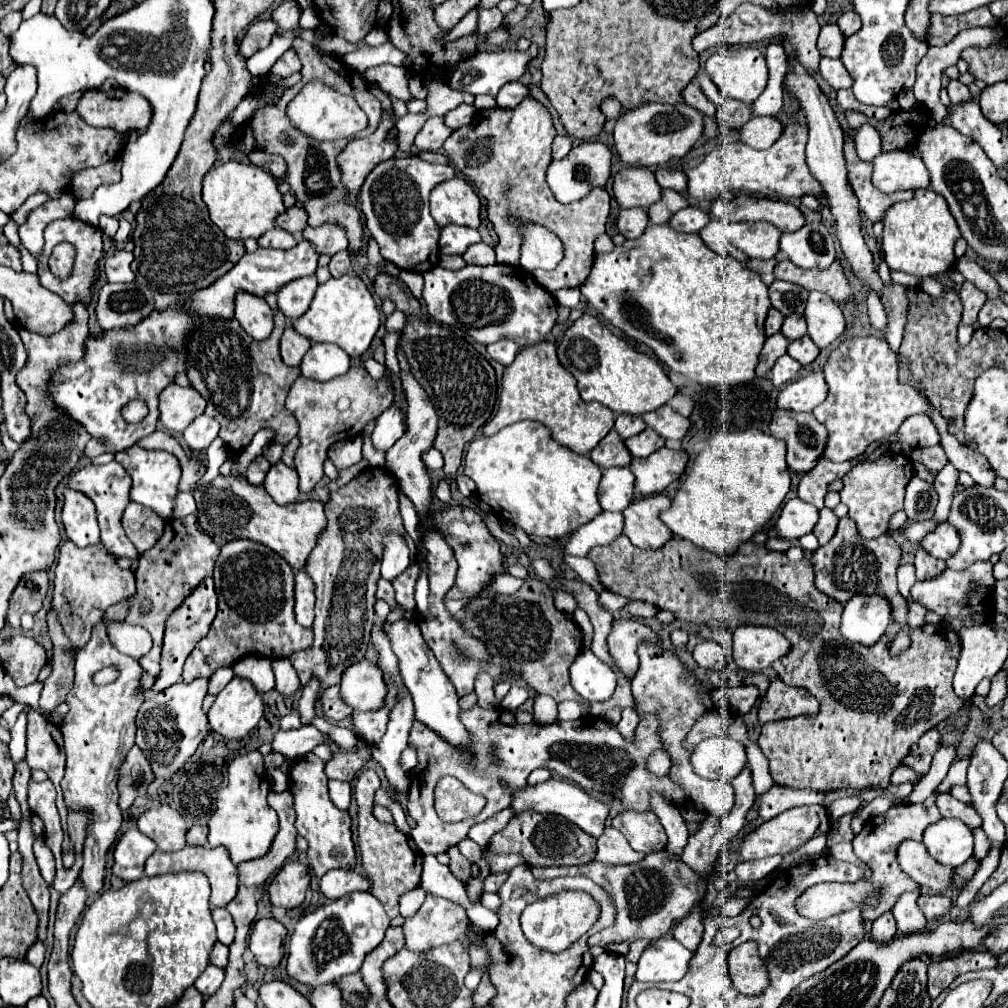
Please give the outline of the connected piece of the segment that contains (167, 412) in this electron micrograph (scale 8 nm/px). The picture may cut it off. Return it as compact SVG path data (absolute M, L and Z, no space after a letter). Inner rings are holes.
M171 383L159 395L159 419L167 431L183 433L199 415L203 415L205 405L207 401L193 387Z

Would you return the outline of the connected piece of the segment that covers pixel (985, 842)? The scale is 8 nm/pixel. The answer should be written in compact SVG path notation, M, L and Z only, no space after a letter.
M973 829L973 837L975 837L975 857L979 861L983 861L989 853L989 839L985 837L985 831L983 829Z

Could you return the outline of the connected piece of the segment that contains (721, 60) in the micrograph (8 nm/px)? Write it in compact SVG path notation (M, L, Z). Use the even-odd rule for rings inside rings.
M743 47L743 49L723 49L711 55L705 61L705 71L711 77L711 81L719 87L719 93L727 99L737 99L743 103L753 103L767 87L767 63L759 49L755 47Z

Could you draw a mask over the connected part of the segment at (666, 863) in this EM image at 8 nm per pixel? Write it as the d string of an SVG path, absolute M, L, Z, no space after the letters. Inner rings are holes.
M657 851L647 855L641 863L633 865L605 865L599 861L589 861L581 867L533 867L531 869L535 877L541 879L553 879L561 875L587 875L597 885L601 885L617 905L617 921L613 927L603 929L589 937L589 945L599 945L605 951L613 951L615 945L631 943L635 939L647 939L657 941L659 937L667 935L673 921L689 915L691 905L703 897L705 893L705 881L689 869L679 859L669 859L665 851Z

